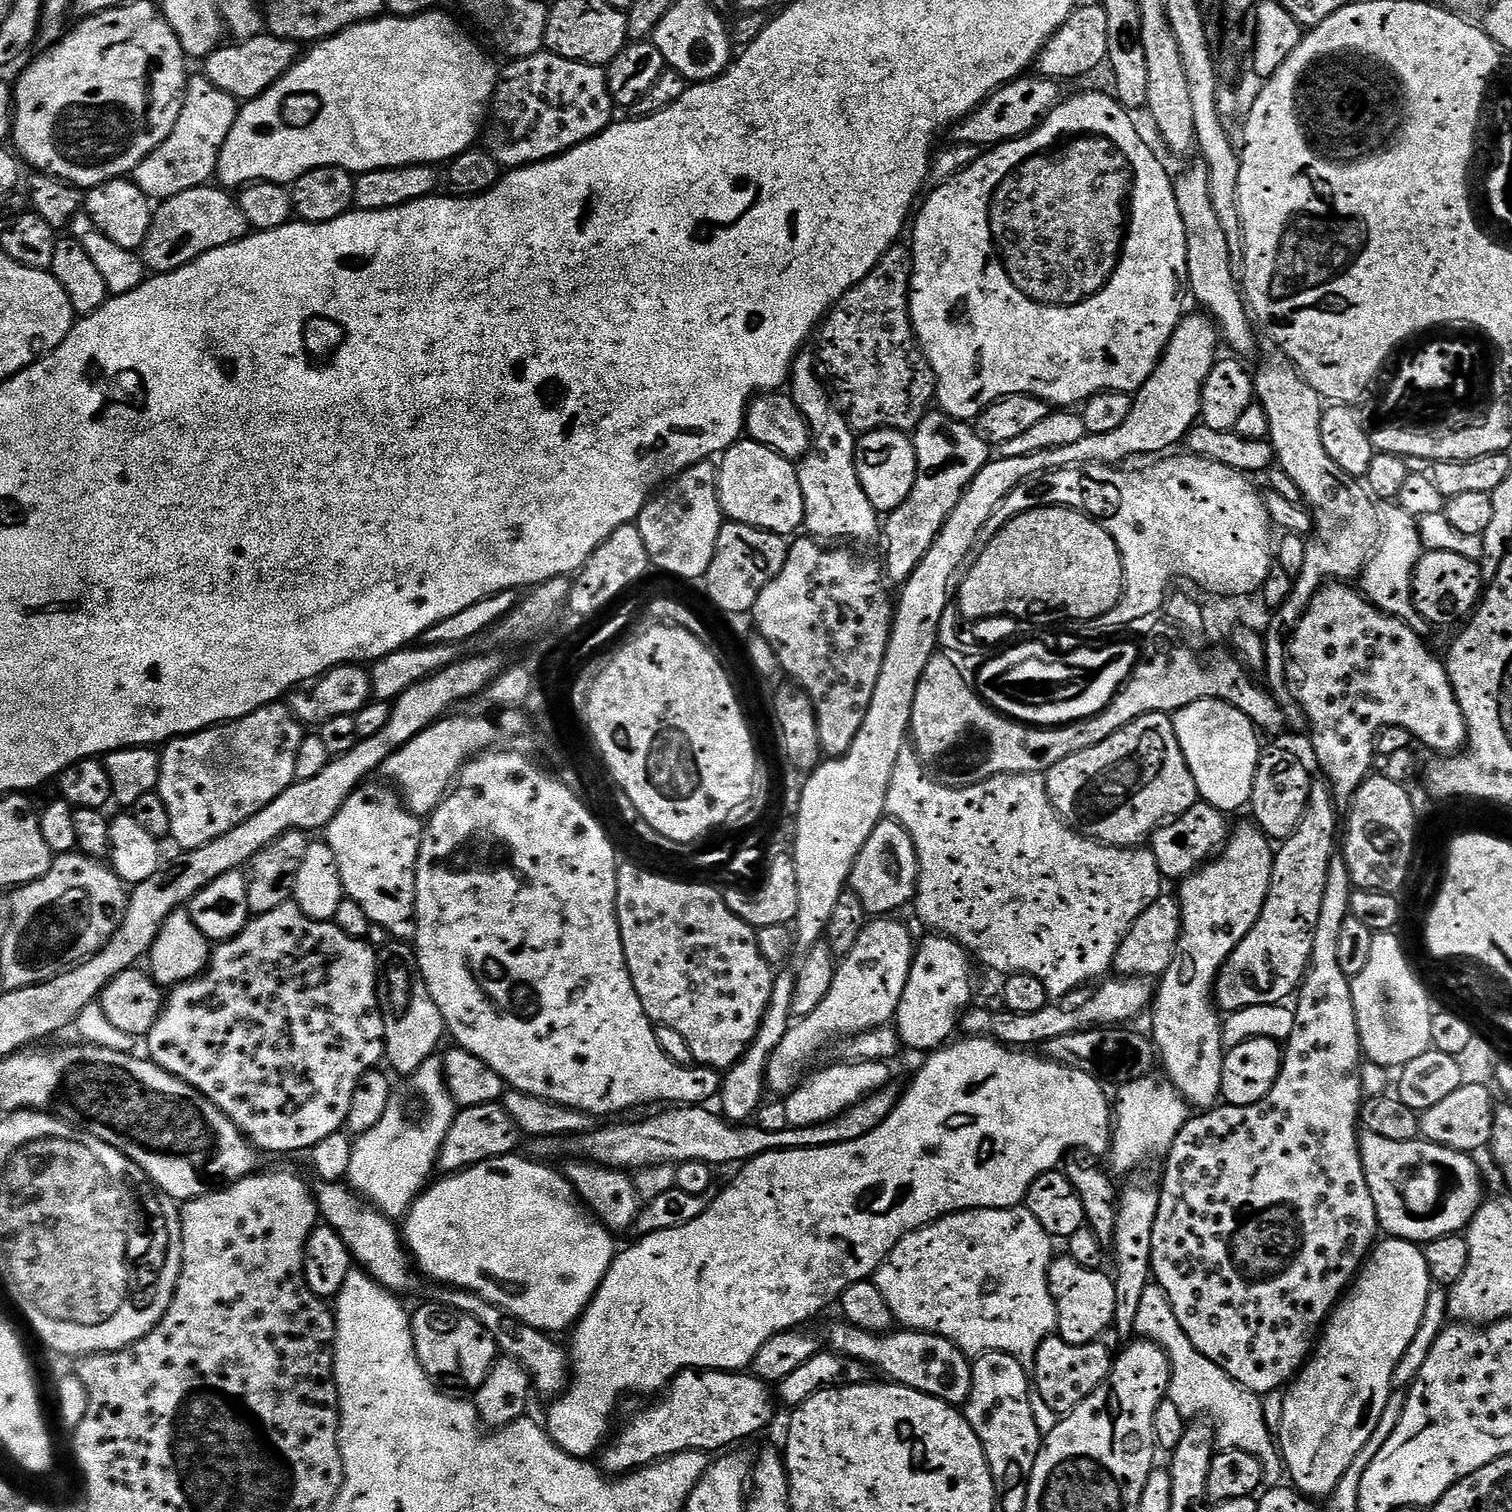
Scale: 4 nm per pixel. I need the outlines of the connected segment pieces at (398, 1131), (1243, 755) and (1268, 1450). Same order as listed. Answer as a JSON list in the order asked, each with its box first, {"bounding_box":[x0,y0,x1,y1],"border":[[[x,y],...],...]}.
[{"bounding_box":[347,1055,458,1218],"border":[[[432,1055],[422,1063],[421,1068],[410,1076],[410,1082],[428,1107],[424,1121],[415,1124],[408,1120],[407,1114],[399,1108],[399,1103],[393,1102],[386,1114],[382,1114],[382,1122],[378,1122],[378,1126],[373,1126],[366,1130],[366,1134],[355,1137],[350,1154],[347,1183],[353,1192],[389,1218],[407,1216],[417,1196],[433,1179],[432,1168],[434,1172],[442,1142],[446,1140],[446,1134],[458,1111],[444,1081],[444,1061],[439,1055]]]},{"bounding_box":[1171,700,1262,814],"border":[[[1224,700],[1190,702],[1190,706],[1171,713],[1171,717],[1178,746],[1182,746],[1186,766],[1190,766],[1190,774],[1194,774],[1200,791],[1200,800],[1225,814],[1233,814],[1243,804],[1245,807],[1252,798],[1254,774],[1262,755],[1261,737],[1252,720]]]},{"bounding_box":[1134,1282,1286,1489],"border":[[[1150,1282],[1146,1286],[1146,1290],[1142,1290],[1142,1302],[1138,1306],[1138,1314],[1134,1317],[1134,1333],[1137,1337],[1154,1342],[1166,1354],[1172,1371],[1168,1383],[1167,1399],[1172,1400],[1173,1404],[1178,1406],[1180,1415],[1185,1418],[1206,1418],[1215,1431],[1216,1442],[1221,1449],[1233,1448],[1234,1450],[1246,1450],[1246,1454],[1254,1454],[1254,1458],[1258,1458],[1264,1467],[1263,1487],[1265,1489],[1281,1487],[1286,1480],[1284,1458],[1274,1443],[1273,1429],[1272,1432],[1268,1429],[1268,1420],[1264,1417],[1264,1404],[1260,1401],[1263,1399],[1246,1386],[1239,1384],[1234,1378],[1230,1378],[1230,1374],[1226,1374],[1226,1370],[1222,1370],[1222,1366],[1210,1362],[1210,1358],[1206,1358],[1206,1354],[1202,1354],[1198,1350],[1198,1346],[1194,1346],[1194,1342],[1190,1342],[1190,1338],[1186,1338],[1186,1330],[1182,1330],[1182,1326],[1174,1314],[1174,1306],[1170,1302],[1166,1290],[1162,1290],[1160,1284]]]}]

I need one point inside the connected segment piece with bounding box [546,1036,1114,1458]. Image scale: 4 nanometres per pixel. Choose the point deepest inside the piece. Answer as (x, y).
(793, 1230)

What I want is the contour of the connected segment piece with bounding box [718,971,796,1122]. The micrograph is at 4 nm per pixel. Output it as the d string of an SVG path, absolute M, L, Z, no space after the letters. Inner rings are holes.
M791 971L784 972L772 981L772 993L766 1014L758 1026L758 1034L754 1042L742 1054L742 1058L730 1069L723 1073L720 1091L718 1093L719 1111L725 1120L733 1122L748 1122L755 1117L757 1108L760 1107L766 1096L766 1077L768 1075L768 1063L778 1050L778 1042L786 1038L788 1029L793 1023L792 1002L794 1000L795 975ZM765 1092L765 1093L764 1093Z

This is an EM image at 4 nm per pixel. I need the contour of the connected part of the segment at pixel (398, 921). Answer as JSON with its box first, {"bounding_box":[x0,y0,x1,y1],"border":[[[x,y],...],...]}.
{"bounding_box":[326,782,422,942],"border":[[[384,782],[372,783],[361,784],[350,798],[346,798],[342,810],[338,810],[328,824],[326,843],[330,850],[334,850],[334,858],[338,858],[345,897],[358,902],[358,906],[366,910],[366,918],[370,918],[373,926],[389,932],[393,941],[412,942],[416,939],[416,863],[420,853],[422,820],[408,809],[395,787]]]}

